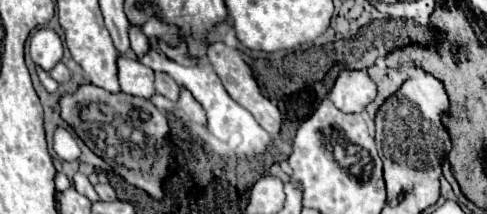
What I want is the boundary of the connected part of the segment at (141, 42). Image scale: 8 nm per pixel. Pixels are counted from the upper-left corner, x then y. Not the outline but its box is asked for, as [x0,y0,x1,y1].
[128,24,150,58]

